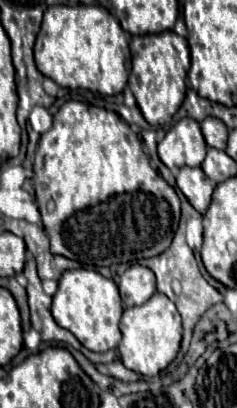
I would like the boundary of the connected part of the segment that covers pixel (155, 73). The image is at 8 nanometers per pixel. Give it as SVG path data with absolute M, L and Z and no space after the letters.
M174 31L160 35L133 36L130 41L131 69L127 87L134 93L136 103L150 125L168 123L184 101L187 72L190 67L190 50L186 38Z

